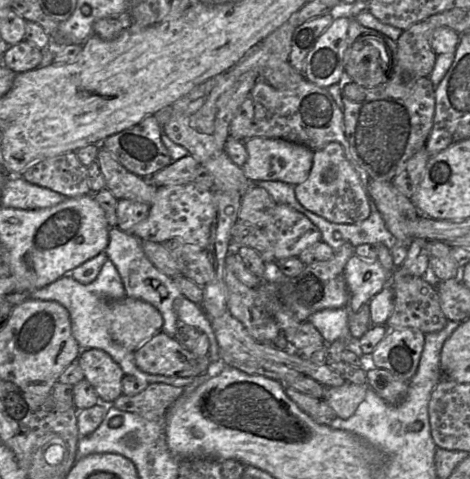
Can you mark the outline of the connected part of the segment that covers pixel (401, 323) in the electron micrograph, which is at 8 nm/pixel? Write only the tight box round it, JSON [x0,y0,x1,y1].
[386,267,448,334]

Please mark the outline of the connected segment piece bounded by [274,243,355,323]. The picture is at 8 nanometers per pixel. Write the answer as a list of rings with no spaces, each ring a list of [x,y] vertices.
[[[345,243],[331,259],[306,265],[299,275],[287,278],[281,284],[274,284],[277,299],[301,323],[324,309],[345,308],[349,302],[349,290],[344,270],[354,251],[355,247],[351,243]]]

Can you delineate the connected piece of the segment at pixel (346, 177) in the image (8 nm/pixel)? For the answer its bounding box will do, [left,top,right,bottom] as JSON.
[294,142,371,224]

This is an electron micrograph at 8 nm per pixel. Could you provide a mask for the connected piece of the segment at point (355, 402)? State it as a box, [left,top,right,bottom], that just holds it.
[323,382,367,417]

